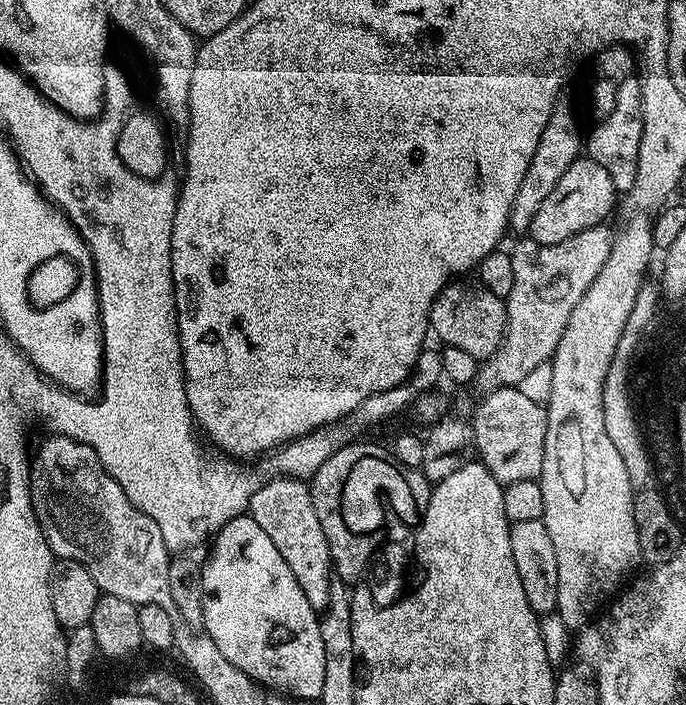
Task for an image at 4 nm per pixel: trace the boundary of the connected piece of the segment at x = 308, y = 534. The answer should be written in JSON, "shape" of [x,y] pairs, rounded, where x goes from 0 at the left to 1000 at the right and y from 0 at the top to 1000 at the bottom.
{"shape":[[[397,678],[392,687],[380,692],[378,688],[363,704],[359,726],[370,735],[370,740],[376,740],[376,746],[382,746],[382,752],[388,752],[388,757],[394,757],[394,769],[405,774],[405,786],[417,791],[417,803],[423,803],[429,820],[434,820],[434,831],[440,831],[446,854],[452,854],[455,864],[466,871],[481,854],[487,827],[487,787],[449,691],[442,681]]]}

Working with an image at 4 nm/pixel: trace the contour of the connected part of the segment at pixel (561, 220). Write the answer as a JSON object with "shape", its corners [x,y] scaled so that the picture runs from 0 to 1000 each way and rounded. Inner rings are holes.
{"shape":[[[841,224],[831,241],[825,241],[825,247],[813,252],[813,264],[802,270],[802,277],[797,278],[796,287],[790,287],[784,304],[778,304],[773,325],[774,339],[786,346],[825,343],[825,338],[837,338],[837,332],[848,326],[879,319],[885,313],[880,311],[891,304],[897,289],[899,294],[901,274],[895,258],[889,258],[889,247],[883,247],[883,241],[872,235],[872,230]]]}

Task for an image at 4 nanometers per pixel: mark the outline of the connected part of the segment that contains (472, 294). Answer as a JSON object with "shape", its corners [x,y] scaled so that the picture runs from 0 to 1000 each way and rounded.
{"shape":[[[665,403],[646,410],[644,418],[630,431],[627,465],[649,484],[655,494],[679,496],[679,502],[691,502],[697,513],[704,513],[722,502],[735,489],[735,477],[741,472],[741,434],[730,421],[723,420],[714,410],[688,403]]]}

